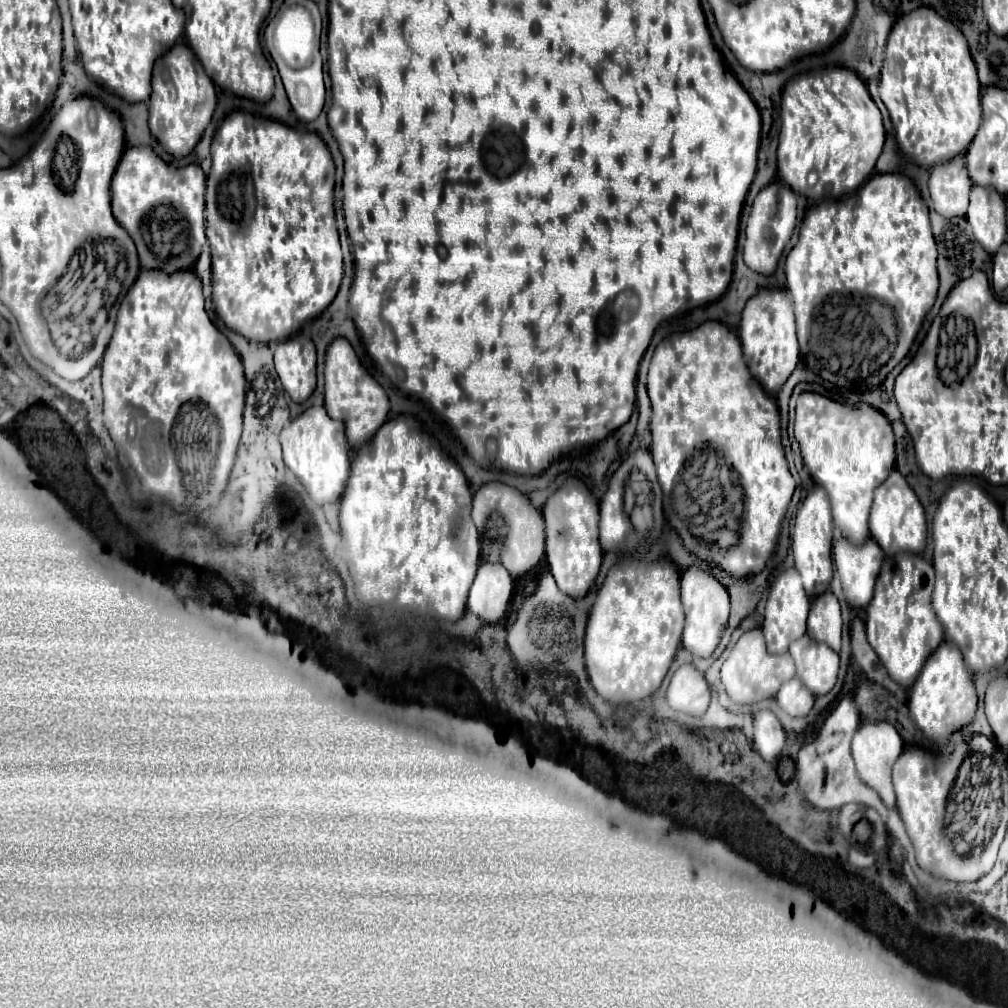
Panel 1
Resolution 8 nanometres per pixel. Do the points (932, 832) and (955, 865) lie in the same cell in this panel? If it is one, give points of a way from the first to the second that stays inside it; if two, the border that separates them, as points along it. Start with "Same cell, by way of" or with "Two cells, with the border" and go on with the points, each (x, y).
Same cell, by way of (942, 849)

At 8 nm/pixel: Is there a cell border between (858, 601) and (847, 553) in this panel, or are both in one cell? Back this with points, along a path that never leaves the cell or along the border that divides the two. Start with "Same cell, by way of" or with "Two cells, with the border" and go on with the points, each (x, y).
Same cell, by way of (859, 572)

